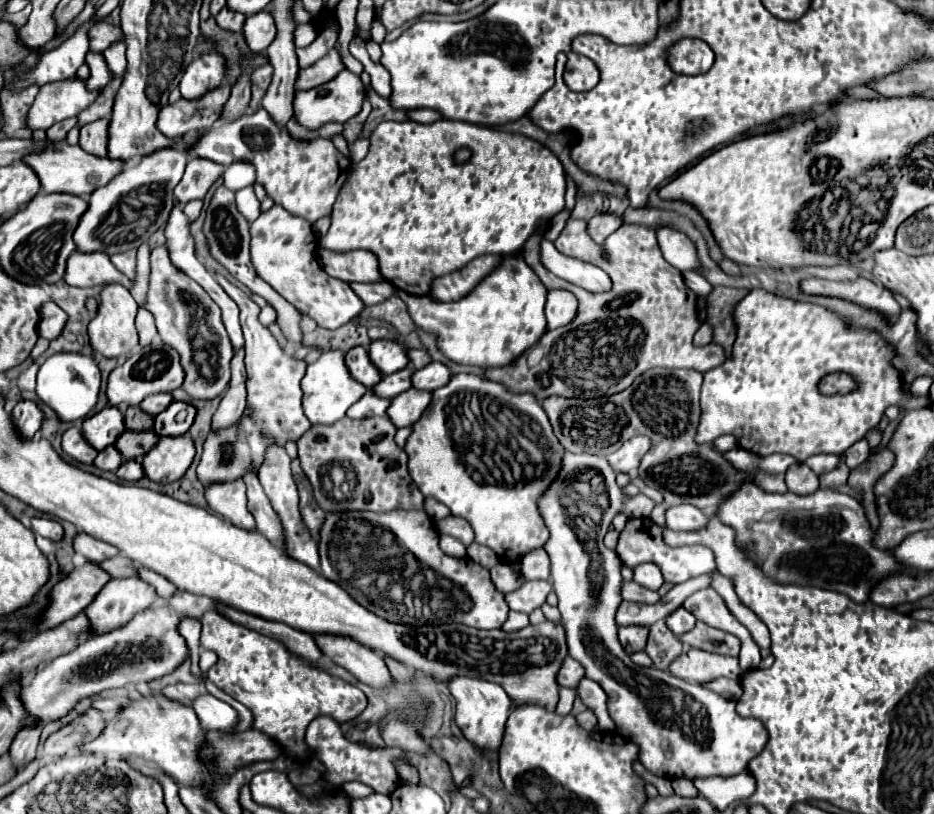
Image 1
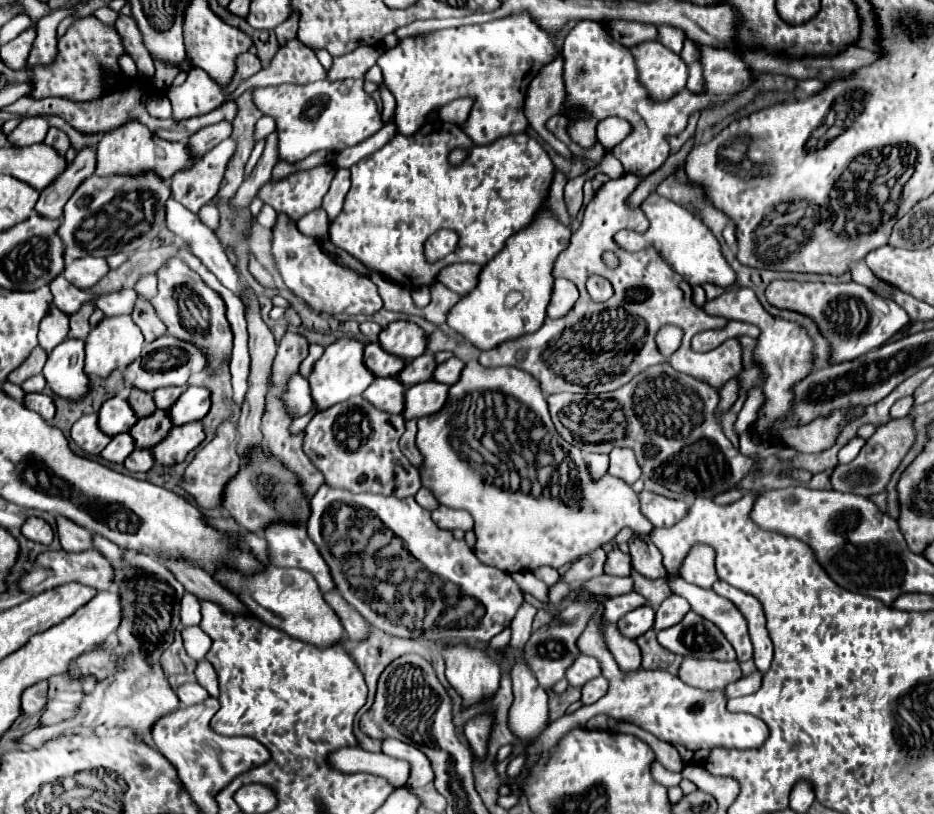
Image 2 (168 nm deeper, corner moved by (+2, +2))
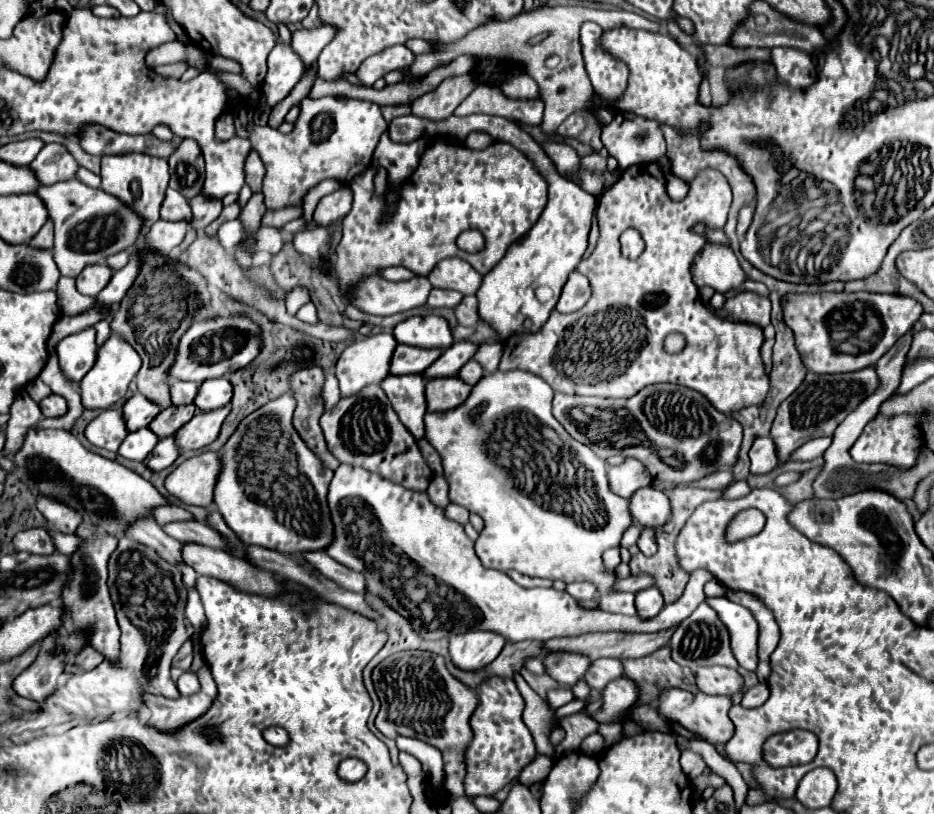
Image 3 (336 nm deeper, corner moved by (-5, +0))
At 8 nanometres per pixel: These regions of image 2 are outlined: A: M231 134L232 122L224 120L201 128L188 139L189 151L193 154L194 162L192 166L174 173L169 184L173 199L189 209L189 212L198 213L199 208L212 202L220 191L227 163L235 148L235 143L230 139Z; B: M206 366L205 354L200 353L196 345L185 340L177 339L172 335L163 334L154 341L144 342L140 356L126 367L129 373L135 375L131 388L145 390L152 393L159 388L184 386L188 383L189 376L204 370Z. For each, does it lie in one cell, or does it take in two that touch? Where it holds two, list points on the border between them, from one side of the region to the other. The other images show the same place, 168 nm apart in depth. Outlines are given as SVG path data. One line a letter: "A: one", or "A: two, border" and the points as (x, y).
A: two, border (229, 139), (221, 140), (203, 156), (194, 160)
B: one

